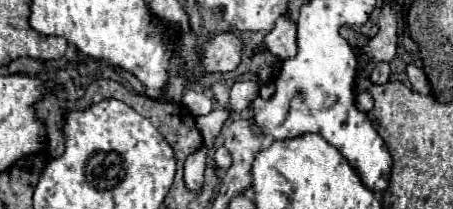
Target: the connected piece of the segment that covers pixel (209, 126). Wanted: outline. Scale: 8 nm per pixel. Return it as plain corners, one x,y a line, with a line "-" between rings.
212,110
206,116
198,116
196,118
196,126
204,138
204,146
206,150
212,150
216,144
216,138
220,136
220,130
224,126
224,122
228,120
228,110

